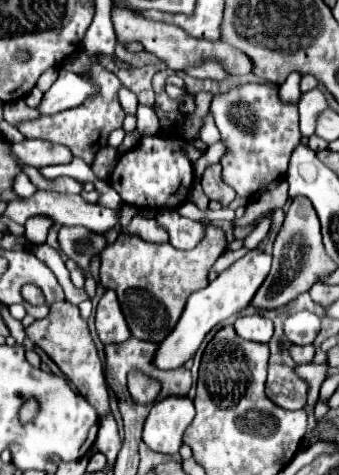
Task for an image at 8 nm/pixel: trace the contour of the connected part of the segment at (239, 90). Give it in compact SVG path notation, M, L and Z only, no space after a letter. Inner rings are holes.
M255 82L235 86L213 98L211 114L215 126L221 132L223 142L209 146L209 150L193 164L195 178L199 178L209 164L221 160L223 166L221 178L241 198L253 198L271 182L285 178L289 156L293 148L297 148L301 132L299 132L297 104L281 104L281 98L277 96L277 86ZM223 154L225 158L221 158Z

